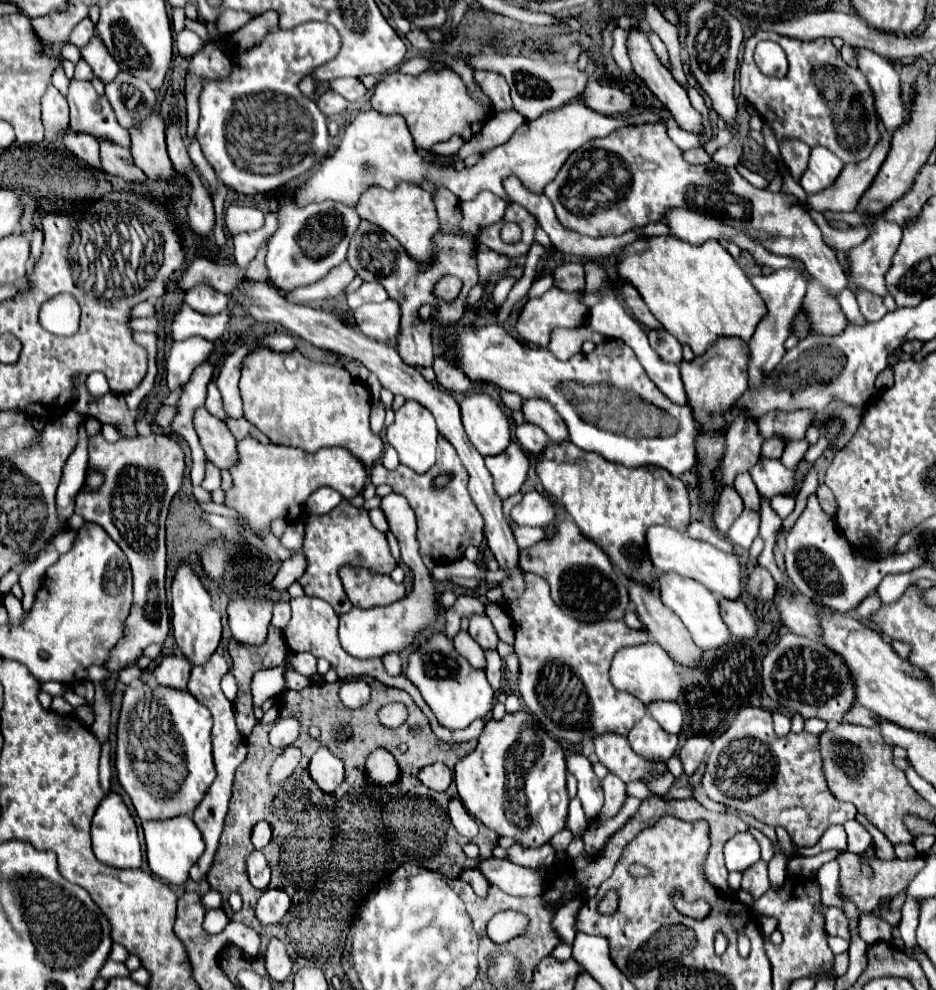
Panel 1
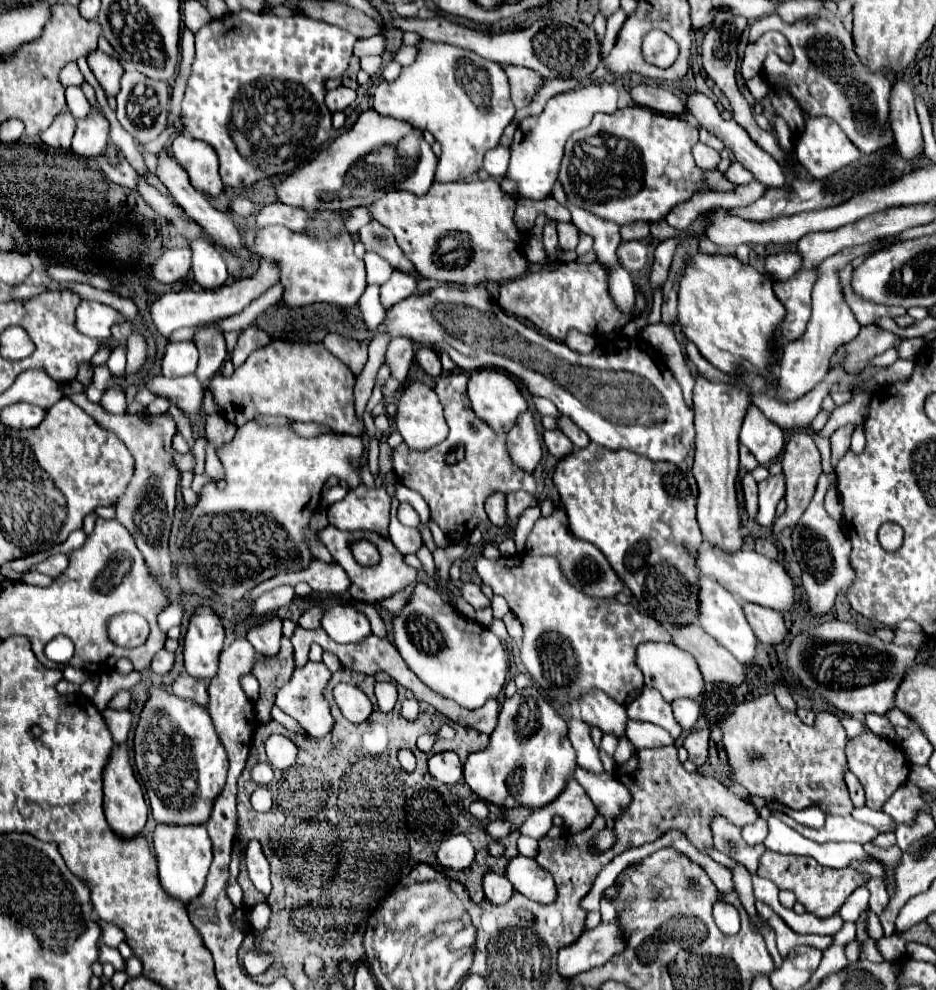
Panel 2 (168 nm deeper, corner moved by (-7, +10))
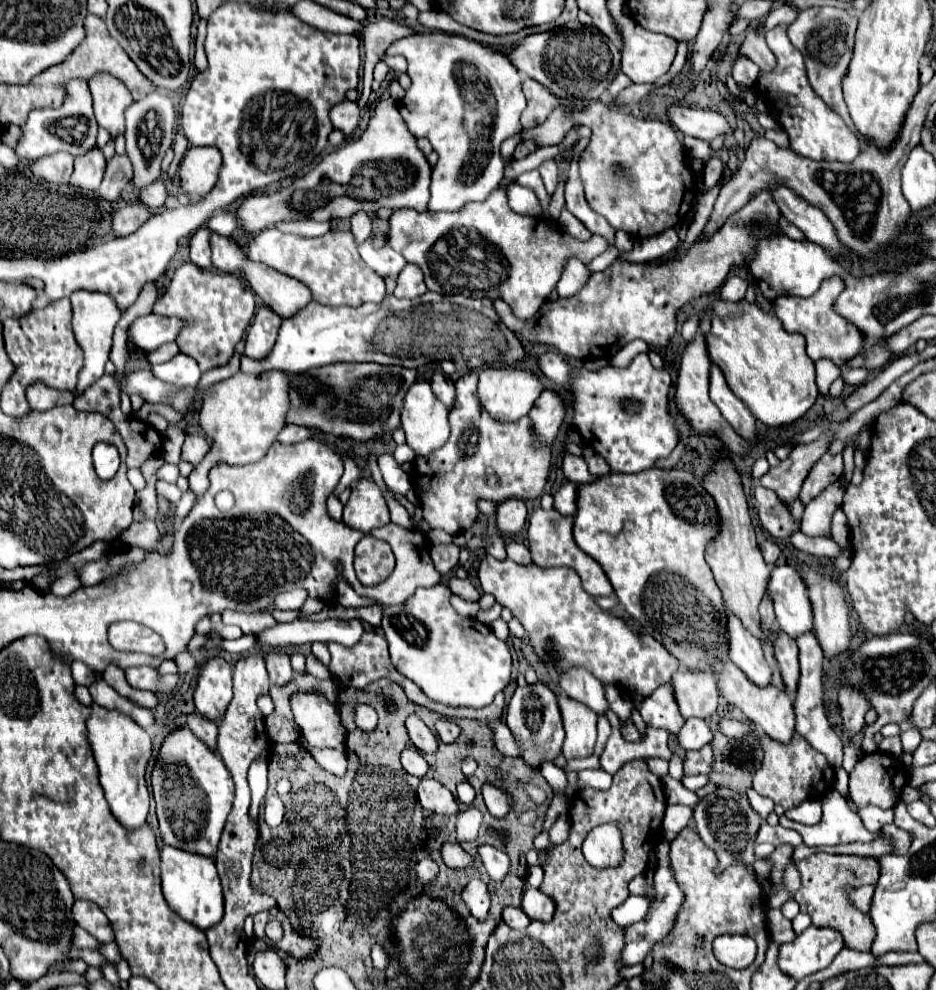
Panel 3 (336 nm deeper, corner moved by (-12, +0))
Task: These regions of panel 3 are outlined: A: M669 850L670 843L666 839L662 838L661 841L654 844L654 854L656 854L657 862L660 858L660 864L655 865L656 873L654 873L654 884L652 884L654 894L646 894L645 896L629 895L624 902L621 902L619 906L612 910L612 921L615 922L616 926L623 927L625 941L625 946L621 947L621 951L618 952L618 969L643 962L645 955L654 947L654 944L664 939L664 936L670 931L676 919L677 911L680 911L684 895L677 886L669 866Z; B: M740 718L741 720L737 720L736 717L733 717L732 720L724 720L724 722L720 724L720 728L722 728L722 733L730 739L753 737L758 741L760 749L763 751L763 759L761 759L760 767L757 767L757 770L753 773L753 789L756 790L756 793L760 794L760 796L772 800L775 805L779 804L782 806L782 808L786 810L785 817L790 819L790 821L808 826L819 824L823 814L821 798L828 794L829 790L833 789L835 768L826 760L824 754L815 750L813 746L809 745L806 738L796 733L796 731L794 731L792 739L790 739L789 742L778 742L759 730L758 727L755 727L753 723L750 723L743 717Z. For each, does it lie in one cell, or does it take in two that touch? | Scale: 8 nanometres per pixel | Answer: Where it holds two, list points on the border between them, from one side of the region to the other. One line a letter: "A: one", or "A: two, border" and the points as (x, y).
A: two, border (645, 896), (648, 902), (648, 909), (644, 916), (623, 927)
B: two, border (820, 799), (811, 798), (786, 811)

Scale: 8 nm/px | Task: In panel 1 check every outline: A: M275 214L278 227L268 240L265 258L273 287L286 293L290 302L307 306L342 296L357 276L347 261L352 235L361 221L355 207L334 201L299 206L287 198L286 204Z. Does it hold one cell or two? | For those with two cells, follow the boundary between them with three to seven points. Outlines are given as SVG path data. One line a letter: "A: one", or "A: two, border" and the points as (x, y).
A: two, border (346, 261), (340, 262), (322, 277), (311, 283), (285, 292)

